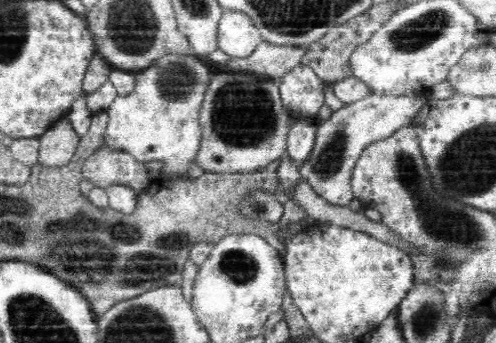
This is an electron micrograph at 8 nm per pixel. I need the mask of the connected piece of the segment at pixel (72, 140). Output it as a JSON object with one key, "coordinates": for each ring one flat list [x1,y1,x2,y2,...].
{"coordinates":[[65,115,58,120,46,133,39,138,38,162,46,167,62,167,66,165,75,154,80,136,72,130,68,116]]}

